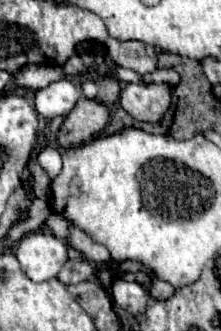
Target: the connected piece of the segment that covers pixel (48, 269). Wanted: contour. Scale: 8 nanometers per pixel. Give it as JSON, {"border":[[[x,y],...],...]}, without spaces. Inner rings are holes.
{"border":[[[28,232],[22,236],[16,248],[16,258],[30,280],[44,282],[54,278],[58,268],[68,260],[66,248],[68,246],[64,246],[64,242],[52,234]]]}

